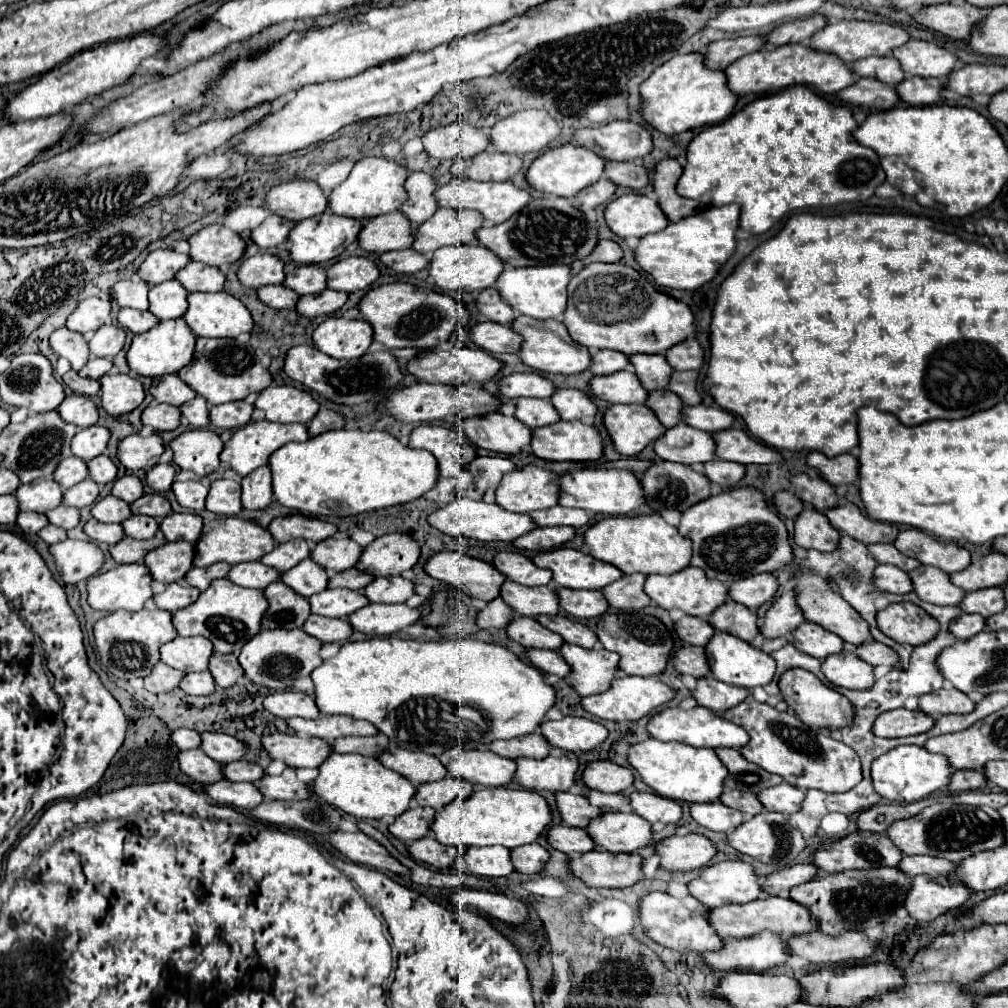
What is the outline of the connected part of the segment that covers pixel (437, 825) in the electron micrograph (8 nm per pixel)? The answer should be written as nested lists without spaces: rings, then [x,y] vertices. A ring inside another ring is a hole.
[[[478,788],[470,798],[458,798],[444,806],[430,830],[446,846],[506,846],[518,848],[536,842],[552,822],[552,808],[544,796],[524,788]]]

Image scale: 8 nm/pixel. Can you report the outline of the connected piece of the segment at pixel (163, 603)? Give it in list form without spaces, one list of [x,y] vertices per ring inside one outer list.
[[[174,582],[174,584],[168,584],[168,588],[162,594],[156,594],[154,602],[162,610],[176,612],[180,608],[190,606],[198,596],[200,596],[198,588],[194,588],[194,586],[186,584],[186,582]]]

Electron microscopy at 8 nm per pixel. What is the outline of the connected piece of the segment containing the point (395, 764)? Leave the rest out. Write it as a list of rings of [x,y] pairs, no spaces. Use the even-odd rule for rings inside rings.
[[[392,746],[378,758],[386,768],[406,776],[414,786],[436,782],[448,774],[448,770],[436,756],[430,756],[426,752],[410,752],[400,746]]]

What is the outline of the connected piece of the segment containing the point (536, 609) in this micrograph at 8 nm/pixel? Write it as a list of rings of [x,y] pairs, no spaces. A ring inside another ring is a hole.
[[[506,580],[500,596],[514,608],[514,617],[554,616],[560,606],[554,586],[518,586],[518,582]]]

